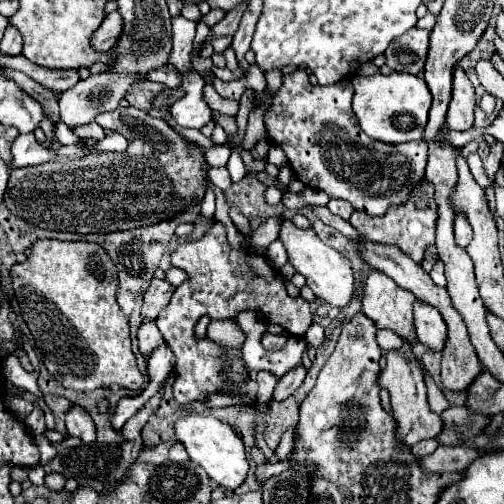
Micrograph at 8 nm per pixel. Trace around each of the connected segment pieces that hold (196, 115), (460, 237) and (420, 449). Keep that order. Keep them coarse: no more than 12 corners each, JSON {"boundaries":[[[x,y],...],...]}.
{"boundaries":[[[199,73],[183,75],[187,93],[169,109],[181,127],[201,129],[213,119]],[[463,213],[455,217],[455,241],[467,247],[473,231]],[[437,438],[422,440],[411,448],[417,458],[427,456],[439,446]]]}

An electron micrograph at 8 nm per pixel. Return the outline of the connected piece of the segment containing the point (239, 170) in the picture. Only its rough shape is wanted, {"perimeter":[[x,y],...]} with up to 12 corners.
{"perimeter":[[233,149],[229,157],[229,171],[233,183],[245,177],[245,167],[239,153]]}

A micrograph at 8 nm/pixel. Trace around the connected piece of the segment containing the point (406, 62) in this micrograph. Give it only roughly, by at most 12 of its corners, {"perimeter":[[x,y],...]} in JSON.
{"perimeter":[[415,27],[391,41],[393,71],[417,75],[429,51],[429,31]]}

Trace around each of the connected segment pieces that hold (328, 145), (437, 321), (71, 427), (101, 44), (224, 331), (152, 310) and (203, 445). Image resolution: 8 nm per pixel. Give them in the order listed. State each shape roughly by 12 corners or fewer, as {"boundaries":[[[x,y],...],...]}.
{"boundaries":[[[285,75],[267,135],[307,187],[381,217],[427,143],[367,137],[353,85]],[[415,301],[417,339],[441,351],[447,339],[441,313]],[[81,405],[69,407],[71,437],[95,441],[95,423]],[[109,13],[95,31],[95,49],[109,51],[117,45],[123,19]],[[211,321],[207,335],[227,347],[243,347],[235,321]],[[151,283],[143,297],[141,317],[155,321],[175,287]],[[187,413],[177,439],[217,485],[249,473],[241,437],[215,417]]]}

